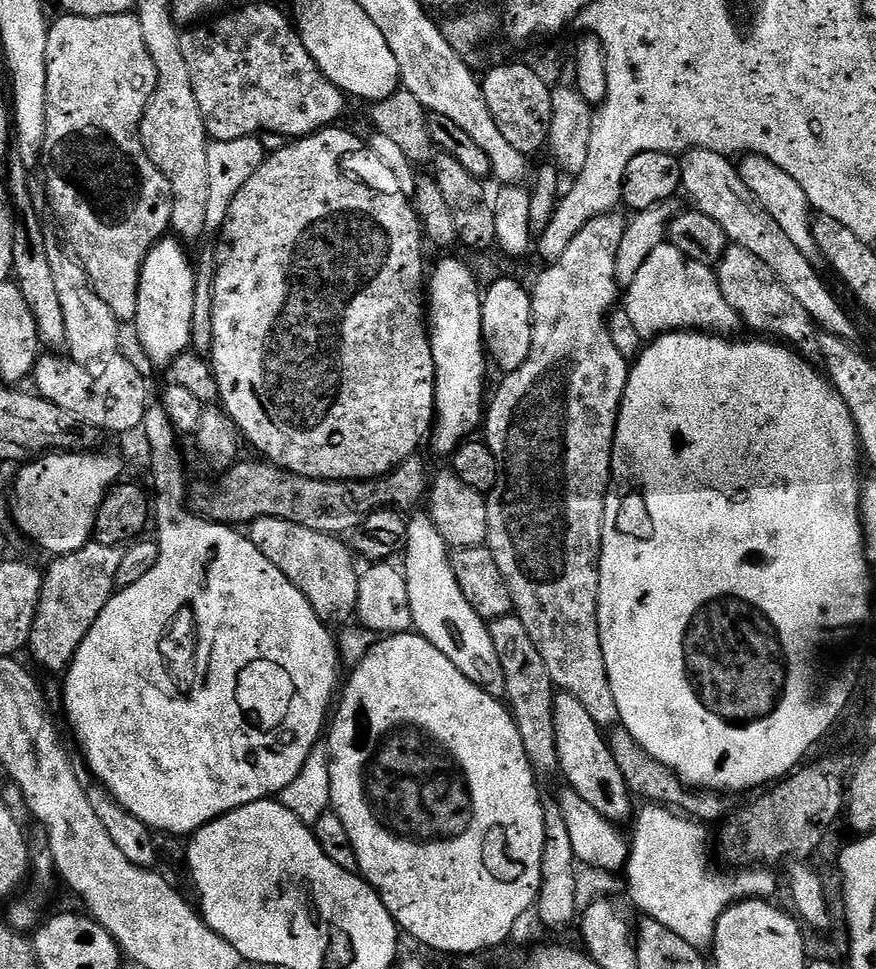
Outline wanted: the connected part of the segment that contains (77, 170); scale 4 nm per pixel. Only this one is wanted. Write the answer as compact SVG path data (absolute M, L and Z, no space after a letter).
M123 12L113 16L74 16L61 15L61 20L53 19L48 30L46 58L48 59L48 73L46 74L46 142L43 155L48 156L48 200L64 227L64 236L68 239L67 247L74 253L75 259L86 270L92 283L92 289L100 295L102 302L110 306L116 319L121 322L135 321L138 310L138 286L140 285L140 271L146 262L146 254L154 245L165 239L166 233L172 227L172 190L170 182L150 162L146 150L142 146L140 137L140 123L142 114L146 114L146 106L156 90L158 70L154 66L154 58L146 48L146 38L142 38L142 26L139 15Z

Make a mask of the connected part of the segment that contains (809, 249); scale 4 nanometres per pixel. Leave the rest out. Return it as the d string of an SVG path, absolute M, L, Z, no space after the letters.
M745 155L741 160L744 161L739 161L738 164L740 177L742 182L746 182L753 200L764 209L766 214L770 214L770 218L774 218L774 222L778 222L778 226L782 226L786 238L790 238L790 242L794 242L794 246L798 246L798 250L802 250L802 255L811 264L819 265L822 257L814 240L814 230L812 229L814 209L806 198L806 190L802 190L802 186L798 186L798 182L794 182L794 178L790 178L790 174L778 170L778 166L774 166L774 162L770 162L766 158Z

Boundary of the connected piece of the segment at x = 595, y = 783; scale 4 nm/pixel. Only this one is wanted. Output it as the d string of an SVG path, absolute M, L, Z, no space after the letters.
M557 691L554 698L554 734L558 742L558 762L560 776L567 787L578 794L598 810L607 820L621 822L631 821L634 816L634 797L626 786L626 778L622 778L622 770L618 770L618 762L614 762L614 754L602 729L590 718L590 714L574 694Z

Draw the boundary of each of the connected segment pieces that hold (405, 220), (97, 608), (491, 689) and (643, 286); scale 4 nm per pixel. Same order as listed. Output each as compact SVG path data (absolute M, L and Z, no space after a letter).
M341 126L324 128L311 136L293 139L282 150L265 155L262 166L250 174L250 182L238 190L215 245L217 282L214 295L214 342L210 353L218 382L219 403L236 423L241 437L257 448L263 459L311 480L374 480L411 461L420 443L429 439L436 418L436 367L430 328L426 323L426 240L420 231L416 209L407 196L376 193L344 172L344 156L362 147L352 132Z
M89 542L51 561L53 564L44 572L38 614L27 647L27 651L32 652L33 658L42 667L63 673L72 663L86 634L90 634L90 626L117 591L118 565L122 563L123 557L123 547Z
M431 516L411 517L408 520L408 537L402 553L402 571L406 582L406 594L410 594L412 627L419 635L426 637L470 682L497 698L504 696L504 675L502 662L498 662L498 650L490 638L489 621L474 614L474 606L466 602L458 578L454 578L454 566L448 543L438 534Z
M669 242L659 244L642 262L642 270L634 278L623 297L623 307L628 309L630 322L642 338L655 338L665 332L706 332L731 337L736 327L741 327L739 314L722 298L722 290L716 281L715 271L709 265L691 260L682 250Z

